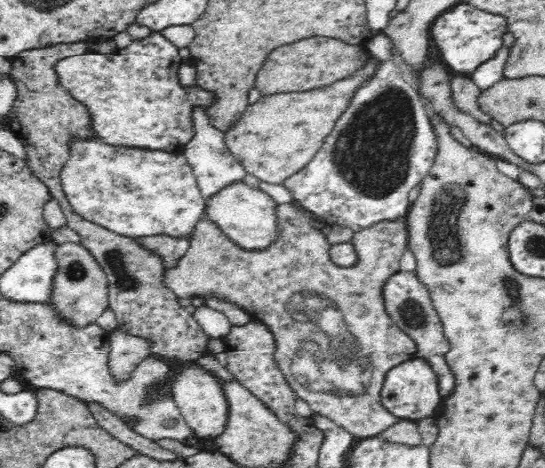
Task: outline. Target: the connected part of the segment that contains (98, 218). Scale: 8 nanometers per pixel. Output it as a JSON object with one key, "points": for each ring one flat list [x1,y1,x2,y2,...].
{"points":[[75,138,71,140,69,160,61,168,61,188,73,206,73,210,85,220,99,224,119,236,191,236,195,226,205,218,207,200,199,190,193,168,189,166,183,152,147,150,147,148,125,148,111,146,99,138]]}

